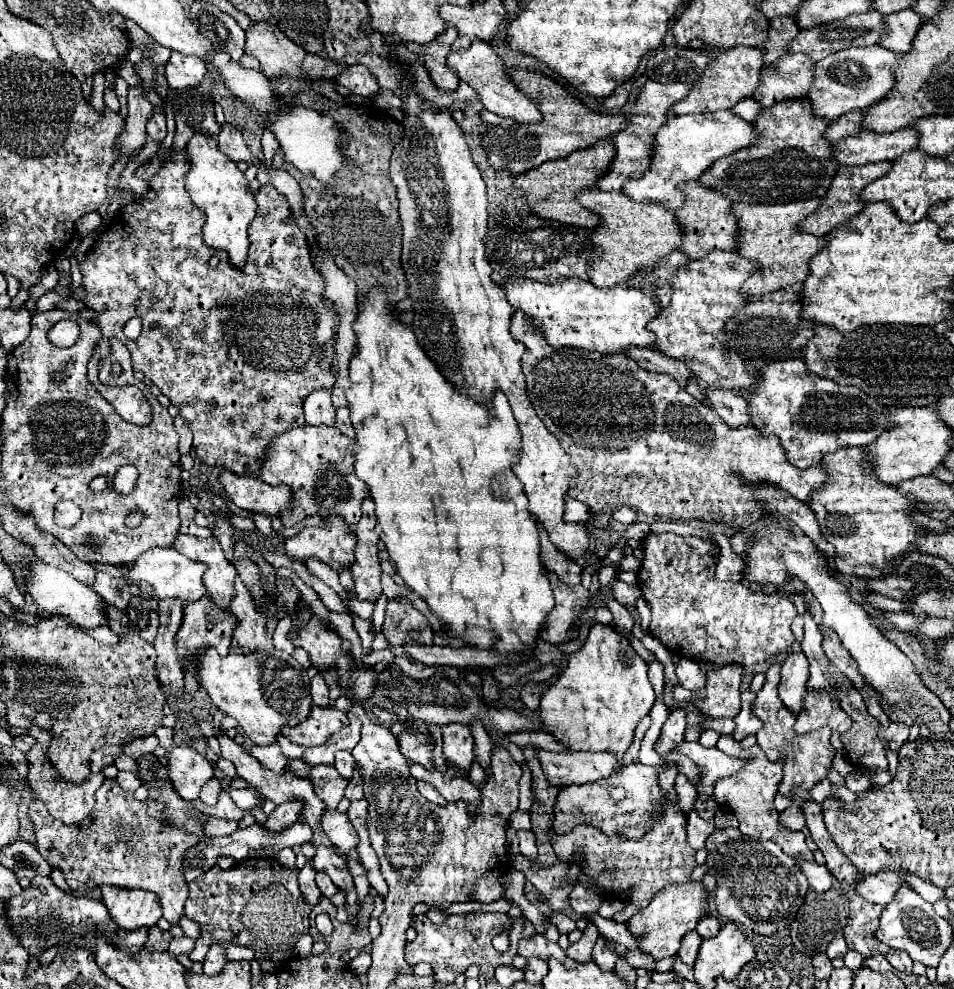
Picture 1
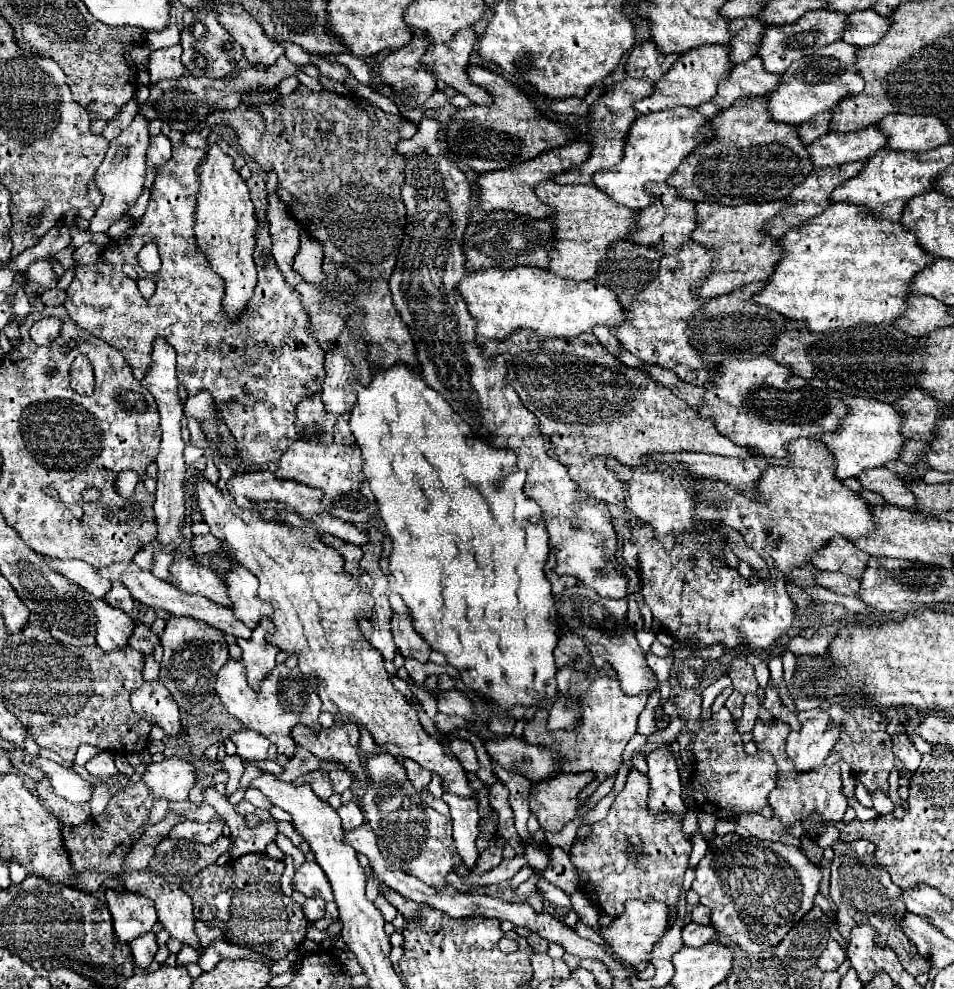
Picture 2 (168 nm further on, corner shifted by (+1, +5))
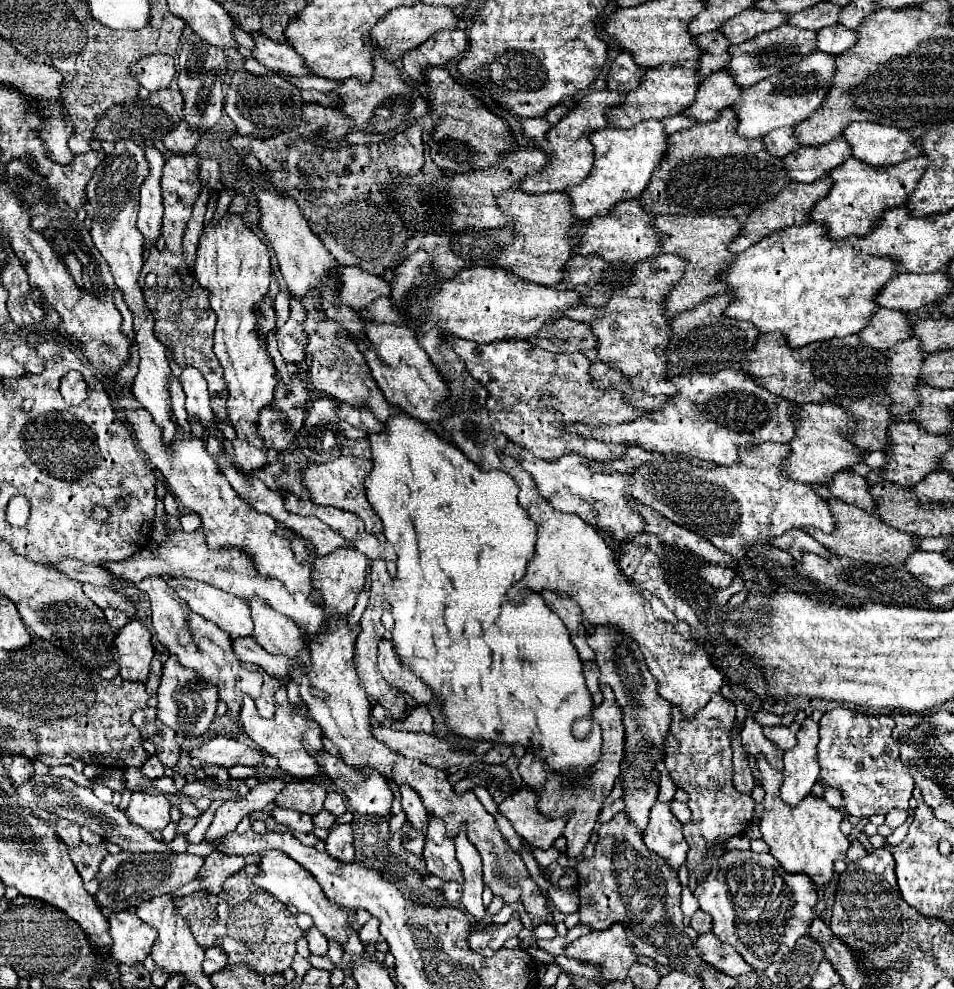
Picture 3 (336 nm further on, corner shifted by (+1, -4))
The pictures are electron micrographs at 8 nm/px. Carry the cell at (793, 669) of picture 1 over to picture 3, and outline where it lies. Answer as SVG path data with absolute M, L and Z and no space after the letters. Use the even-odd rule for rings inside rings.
M791 723L789 727L785 727L785 725L763 727L763 733L765 733L765 737L767 737L773 745L777 745L777 747L783 749L783 751L787 751L787 749L795 747L795 743L797 743L797 739L795 739L797 729L799 729L799 725L797 725L797 723Z

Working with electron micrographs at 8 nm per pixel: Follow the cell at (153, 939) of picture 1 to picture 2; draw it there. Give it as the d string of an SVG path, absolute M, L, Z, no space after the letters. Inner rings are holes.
M145 932L143 936L135 938L129 946L131 946L131 952L133 952L135 966L137 966L137 968L147 968L147 966L153 962L155 952L159 950L157 934L155 934L155 932Z

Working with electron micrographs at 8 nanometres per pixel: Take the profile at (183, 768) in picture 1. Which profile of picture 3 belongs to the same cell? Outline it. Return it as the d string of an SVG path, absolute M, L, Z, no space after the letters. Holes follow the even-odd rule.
M135 791L131 795L131 803L125 809L131 823L147 829L147 831L161 831L169 825L169 809L171 803L165 795L147 795Z

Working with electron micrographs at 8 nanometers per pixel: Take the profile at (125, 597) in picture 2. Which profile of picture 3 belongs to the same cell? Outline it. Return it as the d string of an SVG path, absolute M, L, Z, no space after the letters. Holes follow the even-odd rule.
M105 609L105 619L107 623L113 627L113 629L121 629L125 623L127 623L127 615L123 615L121 611L115 611L115 609Z

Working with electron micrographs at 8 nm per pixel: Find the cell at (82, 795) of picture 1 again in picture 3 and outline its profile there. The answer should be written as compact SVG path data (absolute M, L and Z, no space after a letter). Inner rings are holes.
M59 819L57 825L55 825L55 831L57 831L57 835L61 837L61 841L65 845L77 845L77 843L81 843L79 829L81 829L79 825L75 825L75 823L67 821L67 819Z

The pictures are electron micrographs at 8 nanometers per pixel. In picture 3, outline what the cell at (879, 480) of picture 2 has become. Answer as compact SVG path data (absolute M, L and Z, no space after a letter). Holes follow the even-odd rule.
M837 473L835 477L831 477L831 485L827 487L837 499L873 513L875 503L869 493L869 483L865 477L857 473Z

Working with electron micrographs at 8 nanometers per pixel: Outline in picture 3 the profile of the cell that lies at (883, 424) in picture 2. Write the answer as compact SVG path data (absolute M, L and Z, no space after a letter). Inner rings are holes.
M807 403L799 405L797 421L795 421L795 437L789 443L789 453L783 459L781 473L785 473L789 479L801 481L801 483L819 483L827 485L827 481L839 473L847 471L851 465L859 463L859 447L855 447L851 441L843 439L843 435L851 433L855 427L855 421L847 415L847 411L839 409L839 405L833 403Z

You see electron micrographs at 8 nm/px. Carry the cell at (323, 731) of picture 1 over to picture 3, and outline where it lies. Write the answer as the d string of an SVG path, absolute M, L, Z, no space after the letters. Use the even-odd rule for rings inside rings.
M325 751L315 753L313 757L339 787L339 791L343 791L353 811L357 811L359 815L375 815L379 819L391 817L393 791L383 775L375 771L369 775L361 775L359 771L351 769L343 759L333 757Z

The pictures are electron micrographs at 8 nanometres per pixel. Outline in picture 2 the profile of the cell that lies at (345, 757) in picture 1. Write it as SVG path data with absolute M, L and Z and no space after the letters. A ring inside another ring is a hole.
M335 764L335 768L329 772L329 778L331 778L333 790L337 794L341 794L343 790L347 790L351 786L351 774L343 768L343 764Z

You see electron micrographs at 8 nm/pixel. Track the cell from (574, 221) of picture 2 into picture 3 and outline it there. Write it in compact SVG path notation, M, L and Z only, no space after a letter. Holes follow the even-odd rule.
M509 189L501 193L495 201L499 209L503 209L503 213L511 215L515 221L513 221L513 241L511 245L507 245L507 249L503 249L495 257L493 267L505 269L511 275L529 283L559 287L563 279L563 265L573 255L571 249L575 245L575 241L571 241L571 237L567 235L571 231L571 225L579 221L577 217L571 215L569 197L563 193L527 195L521 189Z

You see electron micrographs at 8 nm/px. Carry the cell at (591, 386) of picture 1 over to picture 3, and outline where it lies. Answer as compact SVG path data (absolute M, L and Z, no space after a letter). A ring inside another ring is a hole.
M455 339L455 353L465 361L465 367L471 377L475 377L489 393L487 397L487 411L489 421L493 423L493 429L507 435L517 447L531 451L539 459L557 459L565 453L577 453L581 457L599 459L599 461L611 461L625 453L627 445L611 445L601 443L595 439L579 437L577 433L563 431L563 425L567 423L587 423L587 425L619 425L633 421L635 417L643 415L645 411L635 409L623 401L623 395L615 389L601 389L595 379L589 377L589 361L583 353L549 353L543 351L527 341L495 341L489 345L475 345L473 341Z

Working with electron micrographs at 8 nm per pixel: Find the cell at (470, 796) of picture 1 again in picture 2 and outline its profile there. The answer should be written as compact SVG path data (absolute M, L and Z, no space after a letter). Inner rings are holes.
M443 792L441 796L449 808L451 808L451 818L453 818L453 842L455 848L459 852L459 856L463 858L463 862L473 868L475 860L479 856L477 846L475 846L475 838L479 834L477 824L479 824L479 808L477 808L477 800L473 796L469 798L461 798L455 796L453 792Z

